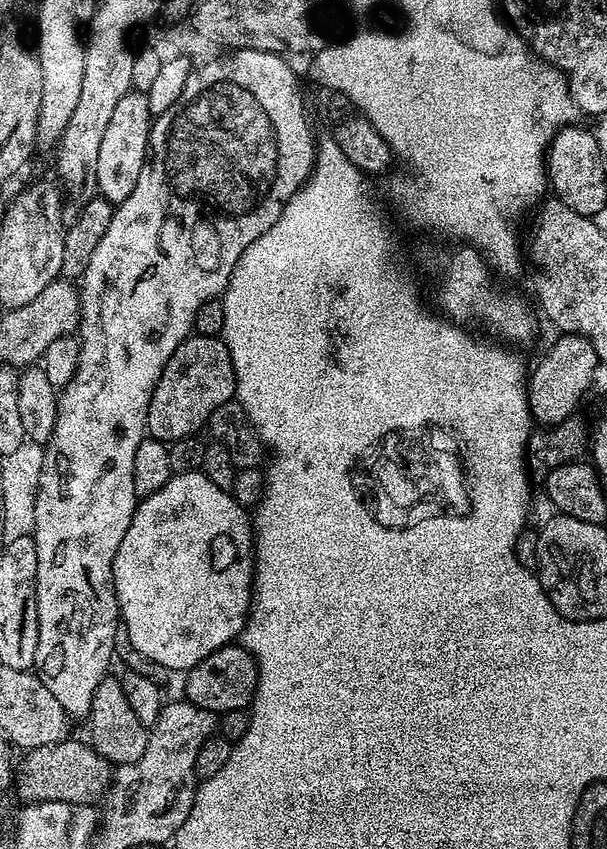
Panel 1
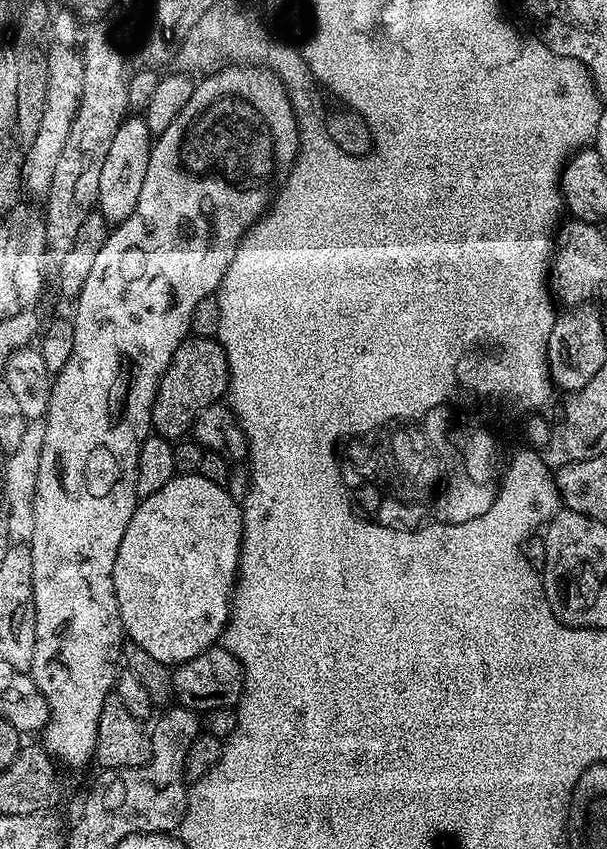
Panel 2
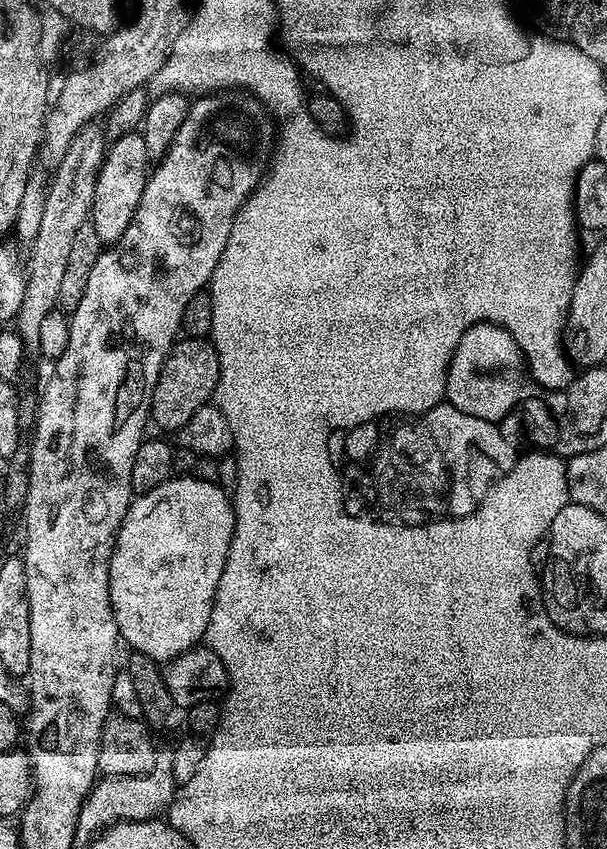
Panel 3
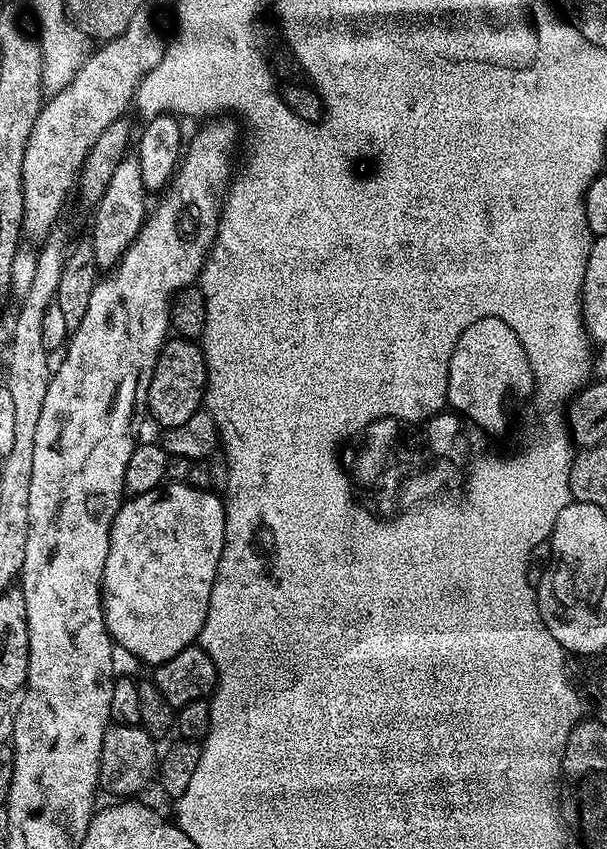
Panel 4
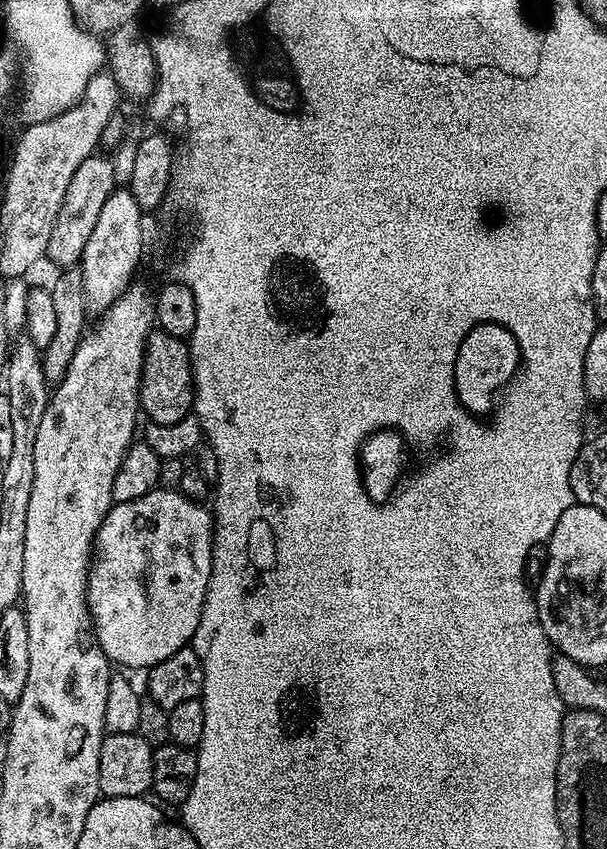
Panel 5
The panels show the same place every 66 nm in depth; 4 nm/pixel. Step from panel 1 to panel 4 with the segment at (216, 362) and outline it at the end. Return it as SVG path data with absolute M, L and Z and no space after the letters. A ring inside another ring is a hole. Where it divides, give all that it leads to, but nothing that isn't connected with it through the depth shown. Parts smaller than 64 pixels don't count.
M169 338L164 342L164 348L154 366L154 374L150 378L147 415L152 415L164 430L182 426L190 414L201 411L207 389L208 367L204 361L203 347L195 340Z

